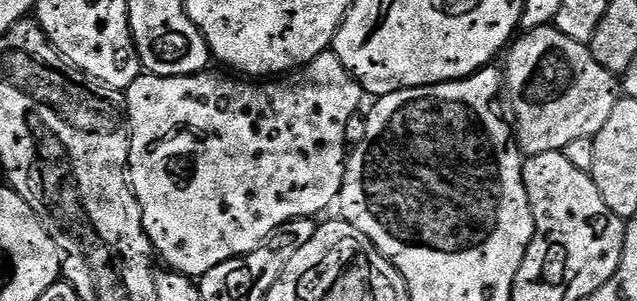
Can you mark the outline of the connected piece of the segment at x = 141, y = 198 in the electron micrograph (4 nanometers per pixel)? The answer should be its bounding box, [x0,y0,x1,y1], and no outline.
[125,50,365,277]

